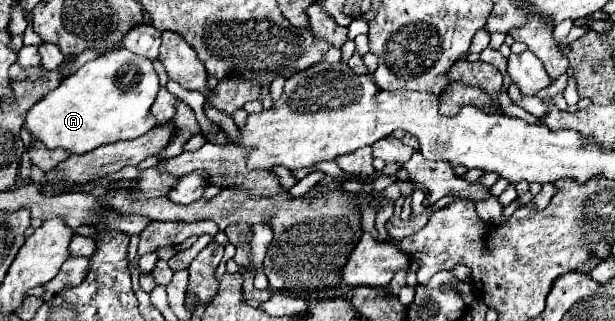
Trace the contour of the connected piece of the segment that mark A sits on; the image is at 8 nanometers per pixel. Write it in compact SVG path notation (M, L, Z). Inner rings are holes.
M115 49L93 61L87 61L77 73L65 77L57 89L49 91L43 99L39 99L25 113L23 127L31 133L33 139L39 139L47 149L65 149L69 153L83 155L93 151L95 147L117 141L129 141L153 129L155 121L149 117L149 109L155 101L157 91L159 91L159 77L153 69L153 63L147 57L135 55L127 49Z

